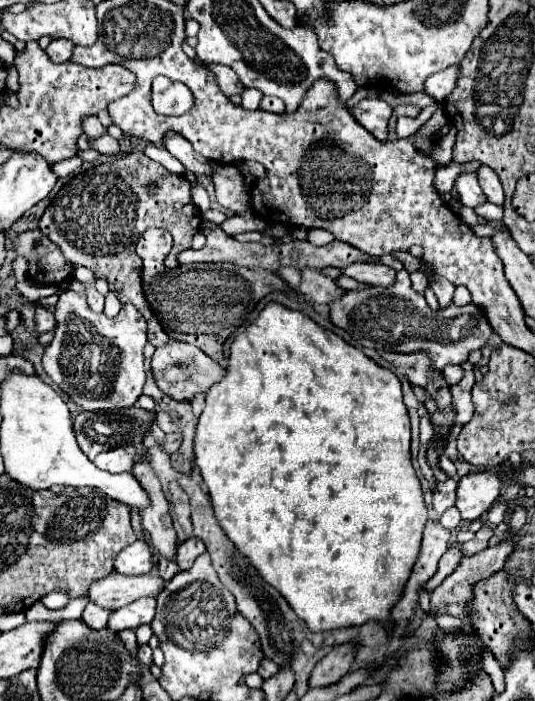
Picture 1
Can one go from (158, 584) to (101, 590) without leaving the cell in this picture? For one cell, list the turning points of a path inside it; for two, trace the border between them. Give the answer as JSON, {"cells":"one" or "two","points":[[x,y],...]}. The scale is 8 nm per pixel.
{"cells":"one","points":[[130,581]]}

